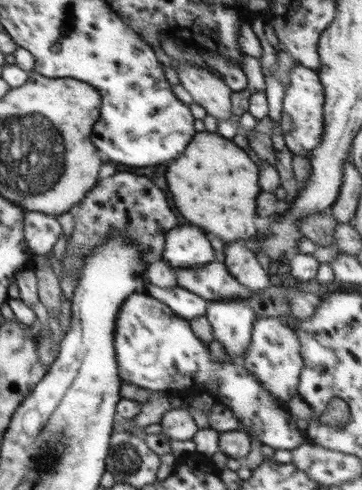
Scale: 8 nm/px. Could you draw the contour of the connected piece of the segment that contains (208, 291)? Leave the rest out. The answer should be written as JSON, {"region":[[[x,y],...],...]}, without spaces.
{"region":[[[215,259],[196,268],[175,268],[175,274],[178,286],[203,297],[208,303],[218,300],[248,300],[253,294],[253,291],[232,277],[224,262]]]}

